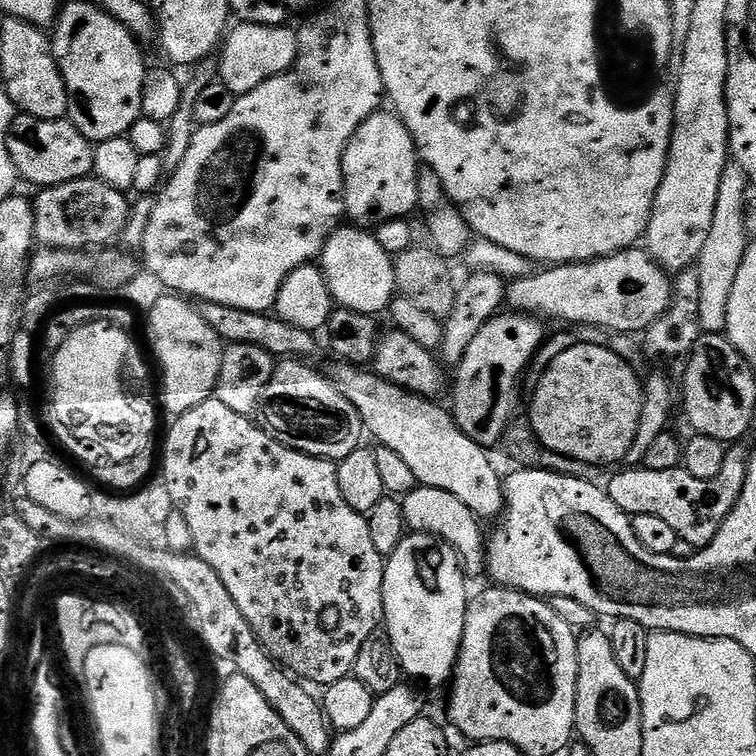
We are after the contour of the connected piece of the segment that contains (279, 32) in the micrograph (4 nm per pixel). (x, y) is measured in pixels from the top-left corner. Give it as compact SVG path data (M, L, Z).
M237 23L225 35L218 52L218 78L236 96L244 96L254 86L262 86L270 78L282 74L296 61L300 41L295 31L288 26L258 26L257 24Z

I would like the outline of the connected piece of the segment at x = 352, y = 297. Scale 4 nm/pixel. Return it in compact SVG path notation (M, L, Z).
M341 226L337 228L332 237L326 242L324 249L320 251L318 267L326 278L333 301L339 307L349 308L358 314L379 317L380 312L387 313L391 309L392 301L398 295L396 275L394 274L394 258L386 250L382 250L382 246L378 246L375 235L371 231L359 226Z

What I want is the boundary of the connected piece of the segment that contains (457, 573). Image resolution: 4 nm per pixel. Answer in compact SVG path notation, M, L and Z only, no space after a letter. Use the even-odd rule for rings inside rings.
M414 532L405 535L402 542L398 542L398 550L386 558L384 566L384 585L382 586L382 598L384 599L384 618L383 627L386 629L390 642L394 642L394 654L398 654L401 673L405 677L413 676L416 680L425 680L428 684L447 685L452 678L452 672L456 669L456 659L462 646L462 634L464 633L464 623L466 622L466 610L470 599L470 591L466 585L466 577L463 568L460 567L458 554L444 540L439 540L437 536L430 536L423 532Z

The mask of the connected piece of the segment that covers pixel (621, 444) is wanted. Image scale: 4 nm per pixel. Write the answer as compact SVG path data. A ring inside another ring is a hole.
M577 342L547 361L541 381L531 393L530 419L547 451L597 466L620 464L638 434L644 390L637 369L602 345Z

